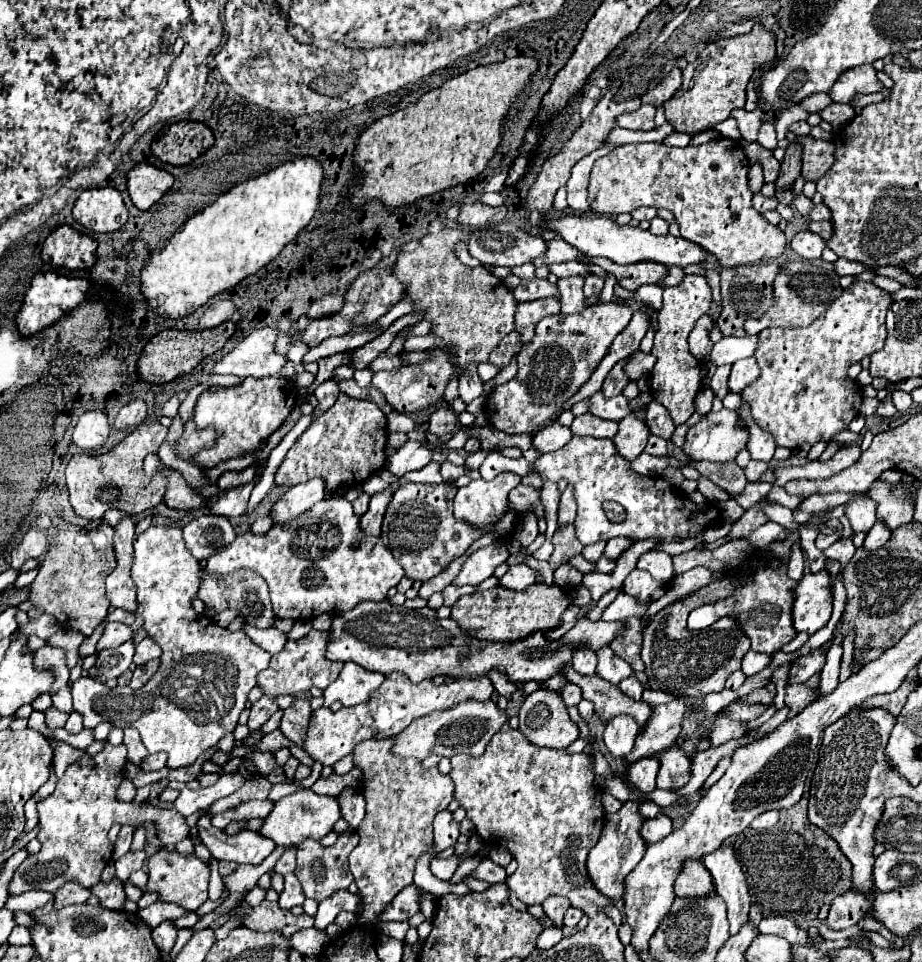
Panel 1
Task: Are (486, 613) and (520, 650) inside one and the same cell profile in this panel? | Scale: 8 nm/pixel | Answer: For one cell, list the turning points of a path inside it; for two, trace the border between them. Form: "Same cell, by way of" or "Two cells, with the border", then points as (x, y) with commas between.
Two cells, with the border (471, 638), (474, 638), (474, 640), (484, 642), (515, 642), (527, 638), (529, 635), (535, 634), (536, 632), (540, 631)

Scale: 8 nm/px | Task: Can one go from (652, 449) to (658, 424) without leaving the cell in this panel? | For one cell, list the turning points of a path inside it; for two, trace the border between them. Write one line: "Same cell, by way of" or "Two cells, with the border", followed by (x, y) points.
Two cells, with the border (650, 434), (658, 435), (659, 437), (662, 437), (663, 439), (666, 439), (668, 441)

